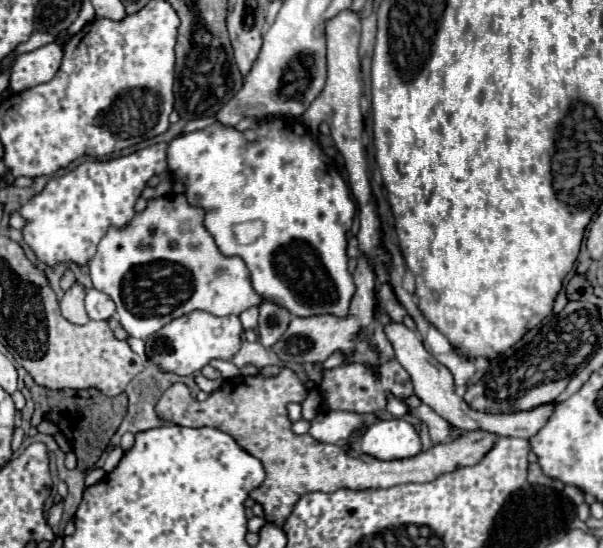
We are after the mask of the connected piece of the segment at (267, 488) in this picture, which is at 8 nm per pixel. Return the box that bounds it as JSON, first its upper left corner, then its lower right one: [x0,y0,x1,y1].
[154,368,496,524]

